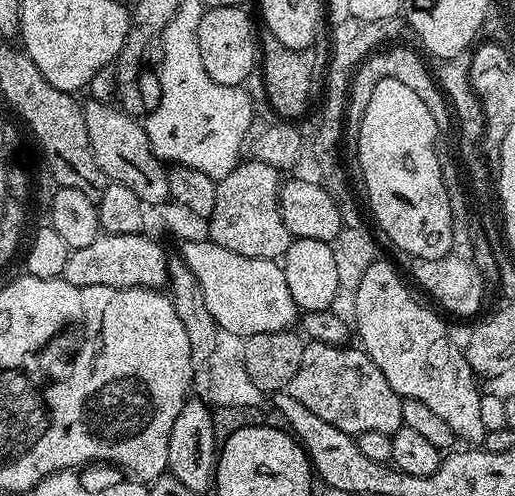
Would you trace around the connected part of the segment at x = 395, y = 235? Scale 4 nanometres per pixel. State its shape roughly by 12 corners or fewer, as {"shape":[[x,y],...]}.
{"shape":[[377,81],[359,171],[381,230],[411,259],[451,243],[431,117]]}

